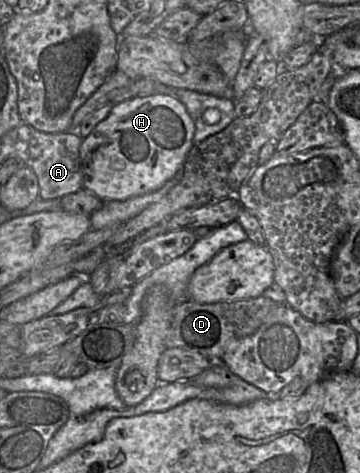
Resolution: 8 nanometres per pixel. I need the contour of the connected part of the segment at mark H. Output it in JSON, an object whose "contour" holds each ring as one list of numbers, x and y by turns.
{"contour":[[169,94,136,96,118,103,80,145,82,189,103,201,152,193,182,170,194,146,194,133,195,123,186,107]]}

